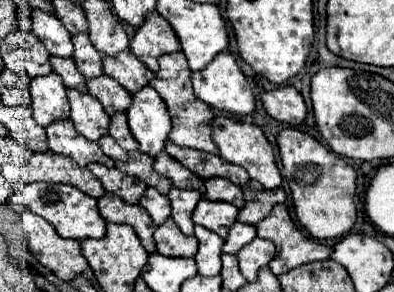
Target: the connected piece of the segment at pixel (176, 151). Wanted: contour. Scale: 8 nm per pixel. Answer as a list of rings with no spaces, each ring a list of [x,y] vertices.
[[[166,141],[166,153],[170,157],[174,157],[176,161],[180,161],[186,169],[190,169],[200,179],[224,177],[238,187],[244,187],[246,181],[250,181],[248,173],[242,167],[232,165],[228,161],[222,161],[222,157],[218,157],[218,155],[202,153],[202,151],[196,151],[196,149],[184,149],[184,147],[174,145],[172,141]]]

